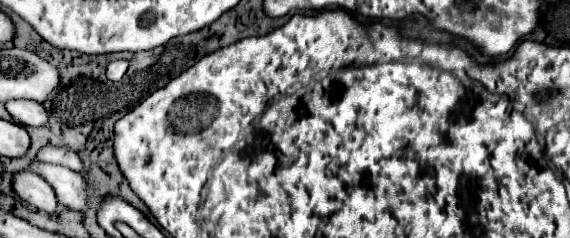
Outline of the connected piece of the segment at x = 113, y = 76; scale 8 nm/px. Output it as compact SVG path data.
M114 60L114 62L108 64L106 76L108 76L108 80L118 82L118 80L122 80L122 76L126 74L126 70L128 70L128 62L126 62L126 60Z

